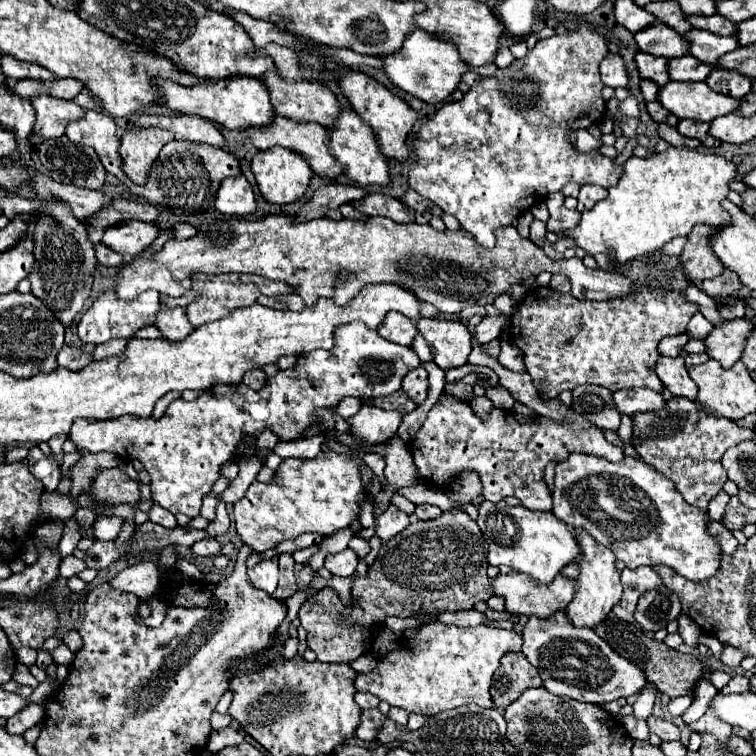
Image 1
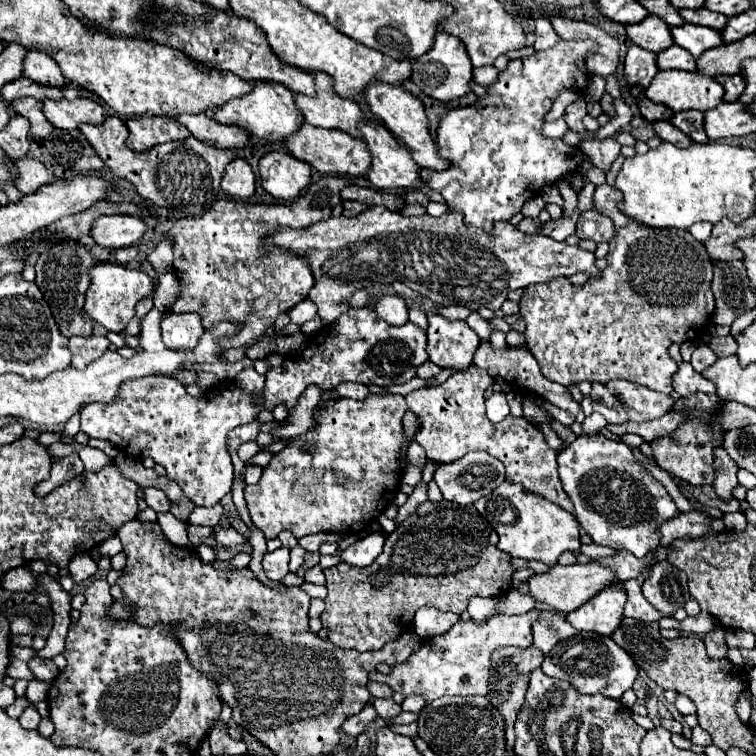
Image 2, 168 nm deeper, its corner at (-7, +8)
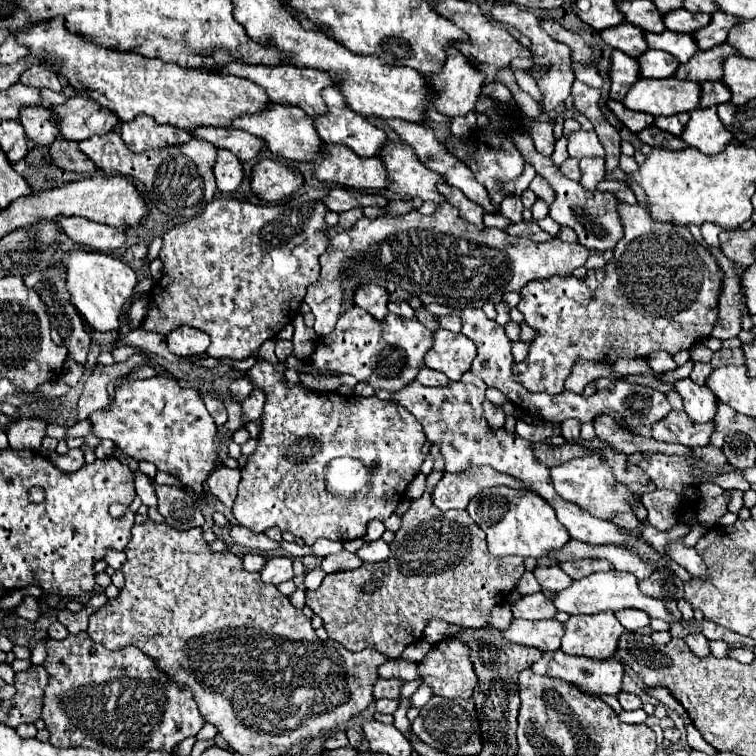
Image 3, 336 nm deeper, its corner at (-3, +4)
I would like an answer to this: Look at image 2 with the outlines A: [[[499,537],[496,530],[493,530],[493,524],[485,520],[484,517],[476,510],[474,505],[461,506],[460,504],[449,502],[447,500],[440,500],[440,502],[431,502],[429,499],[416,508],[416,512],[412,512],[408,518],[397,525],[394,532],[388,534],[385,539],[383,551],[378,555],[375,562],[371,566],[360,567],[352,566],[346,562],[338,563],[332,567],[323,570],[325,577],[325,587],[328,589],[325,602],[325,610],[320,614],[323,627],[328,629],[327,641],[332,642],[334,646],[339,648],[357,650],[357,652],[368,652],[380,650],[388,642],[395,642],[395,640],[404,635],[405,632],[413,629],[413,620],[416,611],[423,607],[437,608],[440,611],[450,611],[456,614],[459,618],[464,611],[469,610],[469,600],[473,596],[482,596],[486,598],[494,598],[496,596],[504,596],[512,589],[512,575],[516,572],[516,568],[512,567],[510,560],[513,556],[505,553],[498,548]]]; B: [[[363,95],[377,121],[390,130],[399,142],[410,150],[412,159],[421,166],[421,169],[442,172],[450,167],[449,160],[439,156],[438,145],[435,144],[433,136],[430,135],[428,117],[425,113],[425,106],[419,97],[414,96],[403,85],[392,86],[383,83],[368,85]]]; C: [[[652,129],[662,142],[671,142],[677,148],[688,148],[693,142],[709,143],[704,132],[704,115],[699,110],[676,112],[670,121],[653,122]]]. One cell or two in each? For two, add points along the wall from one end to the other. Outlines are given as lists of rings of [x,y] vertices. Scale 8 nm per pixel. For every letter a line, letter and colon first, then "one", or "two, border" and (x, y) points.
A: one
B: one
C: two, border (668, 121), (683, 131), (693, 141)

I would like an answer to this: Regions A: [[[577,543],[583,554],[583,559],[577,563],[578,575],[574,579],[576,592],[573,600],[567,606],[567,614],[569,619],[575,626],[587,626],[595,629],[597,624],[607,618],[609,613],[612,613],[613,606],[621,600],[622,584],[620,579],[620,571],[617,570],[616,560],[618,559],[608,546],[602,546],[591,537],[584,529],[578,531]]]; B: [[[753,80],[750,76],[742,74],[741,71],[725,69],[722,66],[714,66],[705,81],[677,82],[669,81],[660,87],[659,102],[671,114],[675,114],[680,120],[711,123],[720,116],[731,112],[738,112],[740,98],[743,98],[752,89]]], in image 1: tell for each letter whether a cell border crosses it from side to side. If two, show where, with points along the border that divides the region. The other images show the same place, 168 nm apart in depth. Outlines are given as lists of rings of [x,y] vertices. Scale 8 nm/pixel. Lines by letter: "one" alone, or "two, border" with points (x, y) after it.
A: one
B: two, border (704, 81), (716, 91), (739, 99)

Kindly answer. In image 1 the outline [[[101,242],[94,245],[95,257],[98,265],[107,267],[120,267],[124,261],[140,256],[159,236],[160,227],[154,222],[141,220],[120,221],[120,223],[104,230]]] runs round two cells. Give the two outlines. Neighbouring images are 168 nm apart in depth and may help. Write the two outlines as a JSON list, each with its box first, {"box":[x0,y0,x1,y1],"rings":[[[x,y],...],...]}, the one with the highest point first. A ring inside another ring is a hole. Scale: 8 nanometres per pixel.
[{"box":[102,220,160,259],"rings":[[[141,220],[120,221],[104,230],[102,244],[128,259],[140,256],[159,236],[160,227]]]},{"box":[94,242,128,267],"rings":[[[102,242],[95,244],[94,249],[98,265],[103,267],[120,267],[120,265],[124,264],[124,261],[128,260],[128,258],[123,257],[123,255],[110,250],[109,246],[105,246]]]}]

